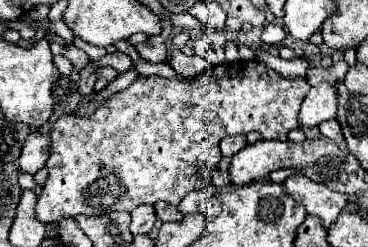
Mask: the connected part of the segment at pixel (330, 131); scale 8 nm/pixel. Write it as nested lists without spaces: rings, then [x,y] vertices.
[[[336,118],[322,122],[322,124],[318,126],[318,130],[320,130],[320,134],[322,134],[326,140],[330,140],[330,142],[336,142],[336,144],[342,144],[342,142],[344,142],[344,136],[342,136],[342,130],[340,130],[340,124],[338,124]]]

